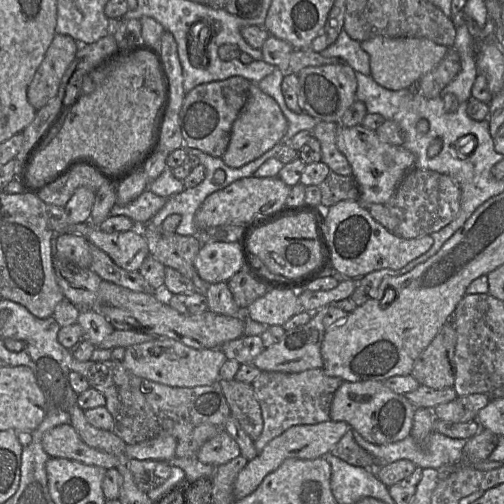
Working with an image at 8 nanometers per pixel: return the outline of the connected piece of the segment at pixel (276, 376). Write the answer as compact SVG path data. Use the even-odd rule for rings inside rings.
M322 368L299 373L262 371L251 383L260 404L263 429L254 440L257 453L266 444L289 427L301 424L316 424L330 419L331 403L342 379L327 375Z

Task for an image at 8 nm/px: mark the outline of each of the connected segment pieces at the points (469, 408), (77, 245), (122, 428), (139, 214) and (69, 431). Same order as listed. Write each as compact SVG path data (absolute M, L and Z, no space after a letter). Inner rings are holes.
M474 393L466 396L457 396L454 400L439 404L433 408L436 418L448 422L468 422L476 419L482 408L491 401L486 393Z
M62 233L52 239L52 254L61 261L71 261L81 268L90 269L92 256L90 242L83 236Z
M70 351L67 352L67 366L71 371L85 377L92 388L104 395L105 407L113 418L113 432L126 444L136 444L159 434L169 434L177 440L176 456L195 457L205 442L225 430L226 421L231 415L219 381L196 387L168 386L134 375L120 361L109 359L101 362L92 360L80 362L74 358Z
M148 188L135 200L126 204L115 204L109 216L124 215L131 218L136 225L145 225L165 205L167 198L160 197Z
M62 424L47 431L42 446L50 457L75 460L105 469L118 465L114 455L88 446L70 424Z

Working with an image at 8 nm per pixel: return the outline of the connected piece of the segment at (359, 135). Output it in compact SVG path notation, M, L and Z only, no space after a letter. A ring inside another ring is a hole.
M362 125L353 127L339 126L336 134L338 150L346 157L352 168L352 177L359 190L359 203L385 204L394 194L406 174L415 168L415 156L402 146L382 142L375 131Z

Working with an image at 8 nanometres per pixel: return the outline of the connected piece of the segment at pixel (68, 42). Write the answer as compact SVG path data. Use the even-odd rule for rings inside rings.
M56 34L27 88L29 103L39 110L56 97L63 75L76 57L79 44L69 35Z

